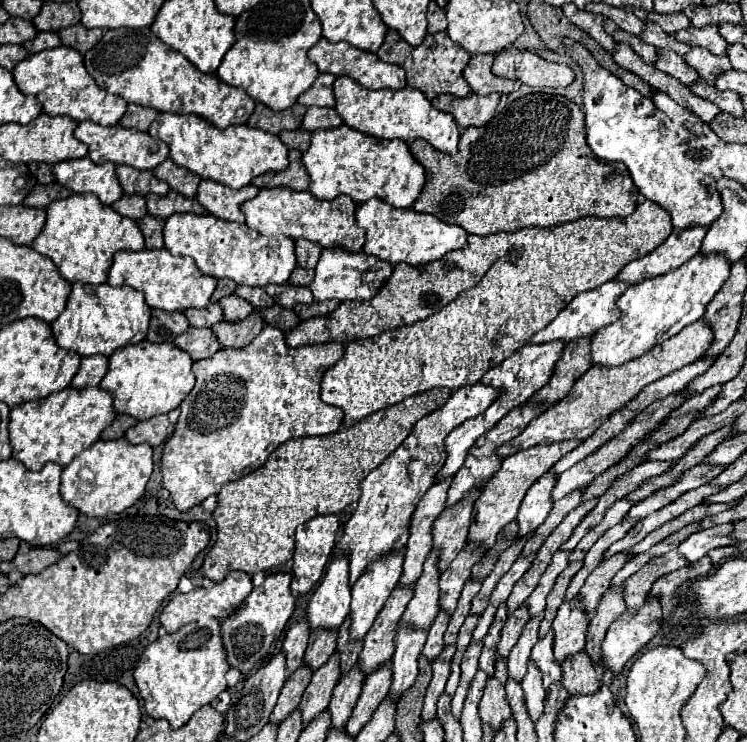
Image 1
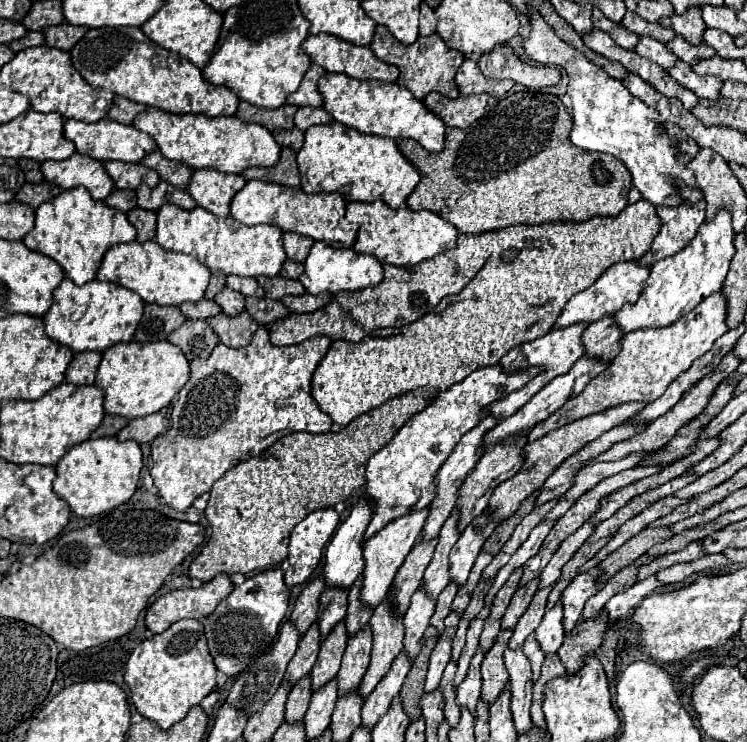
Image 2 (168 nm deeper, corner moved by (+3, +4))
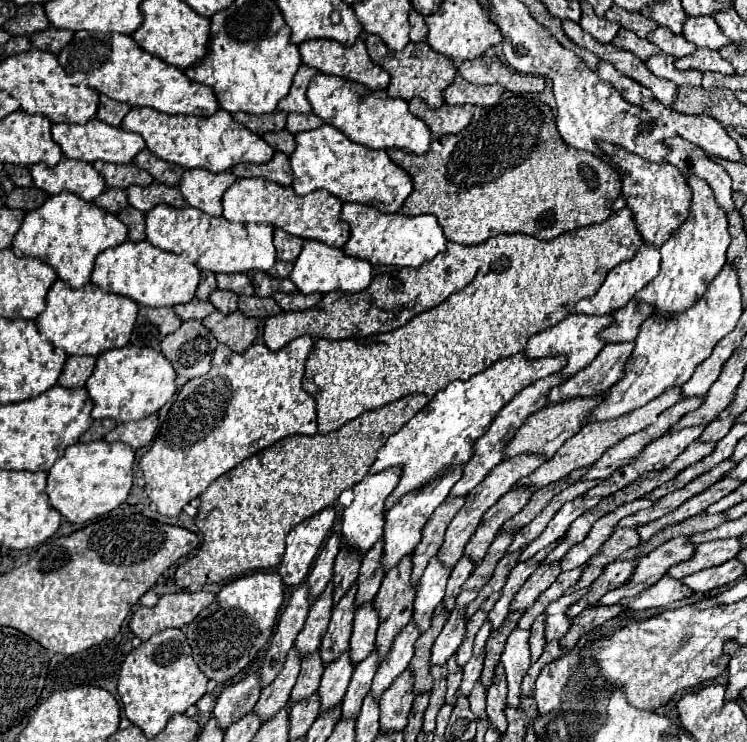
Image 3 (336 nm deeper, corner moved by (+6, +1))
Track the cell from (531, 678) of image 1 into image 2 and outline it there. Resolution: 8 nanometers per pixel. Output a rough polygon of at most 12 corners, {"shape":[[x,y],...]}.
{"shape":[[533,634],[523,644],[523,654],[531,662],[533,682],[539,678],[545,660]]}

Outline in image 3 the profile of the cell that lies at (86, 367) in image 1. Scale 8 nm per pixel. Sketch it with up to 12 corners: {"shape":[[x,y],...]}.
{"shape":[[68,357],[60,387],[84,387],[96,357]]}

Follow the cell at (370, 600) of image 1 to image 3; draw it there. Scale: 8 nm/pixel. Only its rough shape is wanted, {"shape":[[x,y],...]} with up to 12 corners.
{"shape":[[460,471],[410,491],[386,513],[384,569],[420,543]]}

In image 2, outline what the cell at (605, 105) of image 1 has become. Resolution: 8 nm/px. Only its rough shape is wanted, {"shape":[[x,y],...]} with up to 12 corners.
{"shape":[[531,12],[525,52],[561,66],[571,142],[619,158],[655,206],[683,204],[695,140]]}

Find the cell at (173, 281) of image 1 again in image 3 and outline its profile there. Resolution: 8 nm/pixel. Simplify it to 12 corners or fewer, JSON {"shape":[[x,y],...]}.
{"shape":[[124,241],[96,257],[92,283],[138,305],[194,299],[182,253]]}

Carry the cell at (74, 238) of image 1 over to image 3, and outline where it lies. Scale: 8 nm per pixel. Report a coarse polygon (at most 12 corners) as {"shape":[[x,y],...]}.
{"shape":[[70,191],[26,213],[10,249],[70,287],[124,243],[114,213]]}

